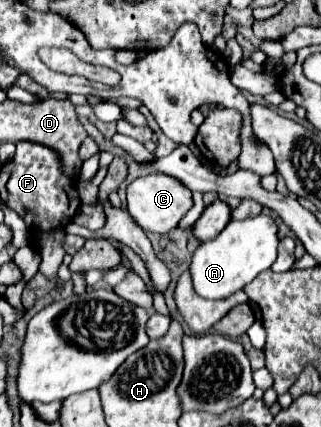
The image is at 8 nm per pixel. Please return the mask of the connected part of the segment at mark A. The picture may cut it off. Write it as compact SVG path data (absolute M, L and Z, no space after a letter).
M257 215L243 221L229 221L229 225L215 239L201 243L193 253L189 271L197 295L205 299L225 299L245 289L249 281L253 281L261 271L273 265L277 257L277 241L277 225L267 215Z

